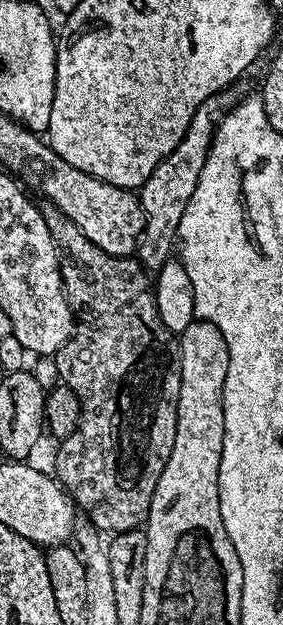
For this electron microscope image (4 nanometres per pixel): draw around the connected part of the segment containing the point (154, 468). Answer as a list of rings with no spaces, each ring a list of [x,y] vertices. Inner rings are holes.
[[[41,202],[39,209],[50,229],[50,237],[60,253],[60,276],[64,282],[64,292],[74,316],[74,326],[68,344],[62,350],[57,351],[54,356],[57,363],[57,373],[59,382],[67,384],[77,394],[81,405],[81,415],[77,428],[74,429],[74,433],[65,437],[59,444],[60,452],[56,455],[54,475],[60,486],[74,500],[75,506],[83,514],[85,511],[92,518],[90,521],[95,530],[101,533],[131,531],[139,528],[142,520],[147,516],[148,506],[154,497],[154,485],[158,485],[158,477],[162,477],[162,469],[166,469],[166,461],[170,461],[170,449],[174,449],[174,433],[178,425],[178,385],[182,385],[180,345],[177,336],[168,331],[162,323],[162,317],[158,317],[153,280],[150,278],[149,272],[135,258],[111,255],[102,249],[98,249],[98,245],[94,245],[94,241],[90,241],[90,237],[86,237],[86,233],[82,233],[82,229],[78,229],[78,225],[74,225],[74,221],[70,221],[70,217],[66,217],[66,213],[59,211],[53,203]]]

